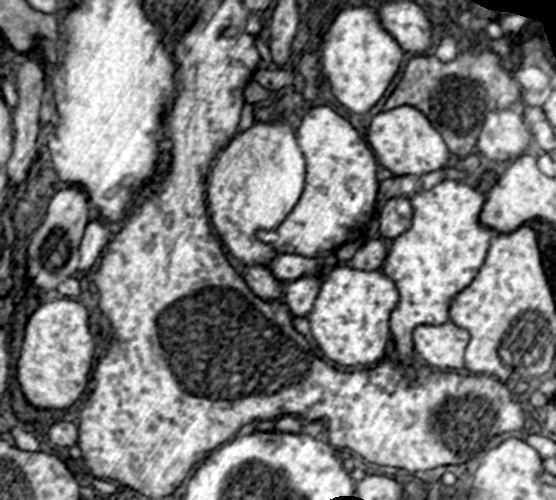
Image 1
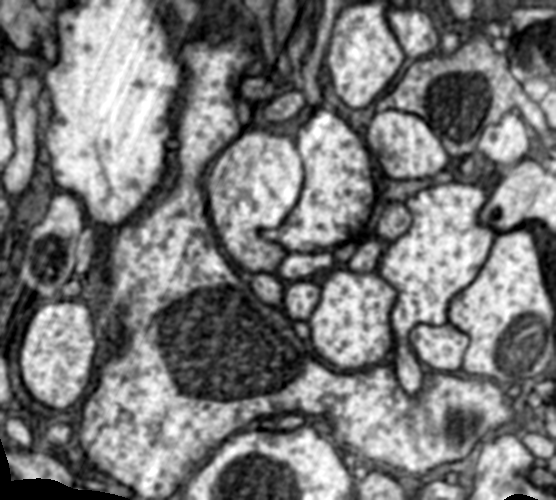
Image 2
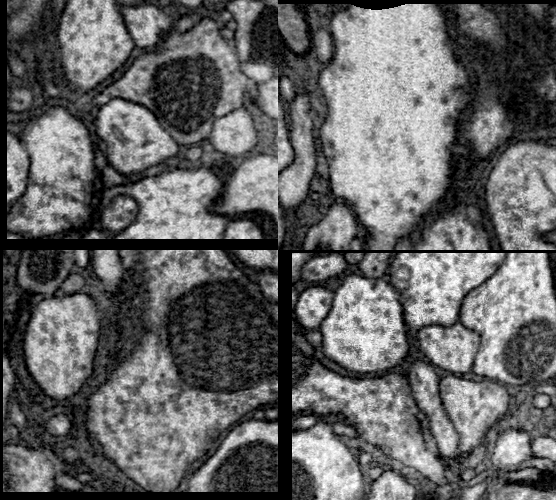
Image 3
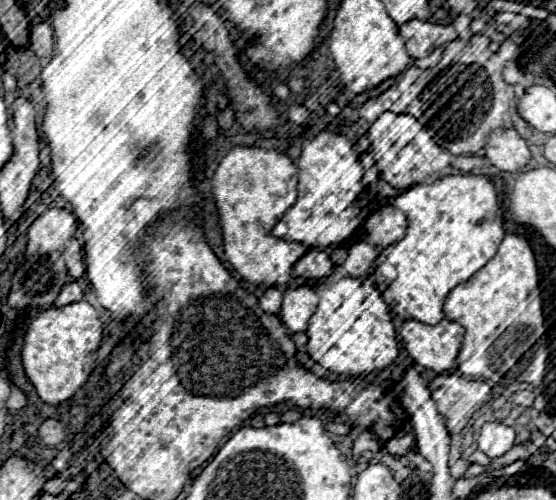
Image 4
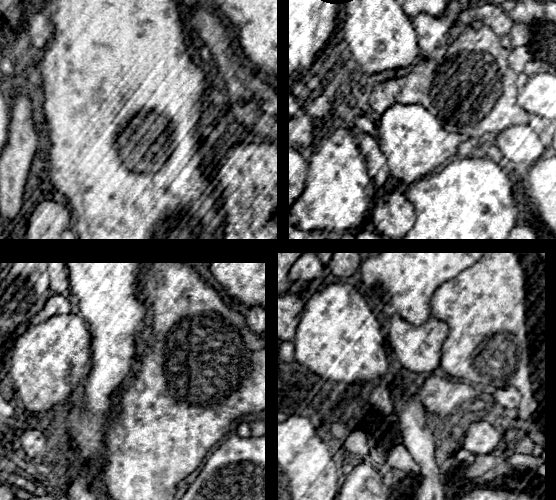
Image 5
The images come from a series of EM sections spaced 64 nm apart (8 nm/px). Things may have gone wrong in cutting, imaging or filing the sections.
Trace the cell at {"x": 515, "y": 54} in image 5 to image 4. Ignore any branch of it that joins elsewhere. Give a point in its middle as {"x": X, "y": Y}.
{"x": 512, "y": 74}

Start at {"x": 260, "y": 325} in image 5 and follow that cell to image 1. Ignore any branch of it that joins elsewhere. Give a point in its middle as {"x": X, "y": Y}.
{"x": 265, "y": 286}

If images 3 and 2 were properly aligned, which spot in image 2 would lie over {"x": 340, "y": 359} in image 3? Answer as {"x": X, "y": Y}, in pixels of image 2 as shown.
{"x": 327, "y": 357}

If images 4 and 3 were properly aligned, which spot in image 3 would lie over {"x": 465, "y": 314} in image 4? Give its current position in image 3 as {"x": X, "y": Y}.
{"x": 478, "y": 316}

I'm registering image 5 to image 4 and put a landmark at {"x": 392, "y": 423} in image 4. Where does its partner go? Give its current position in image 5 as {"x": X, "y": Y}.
{"x": 380, "y": 425}

